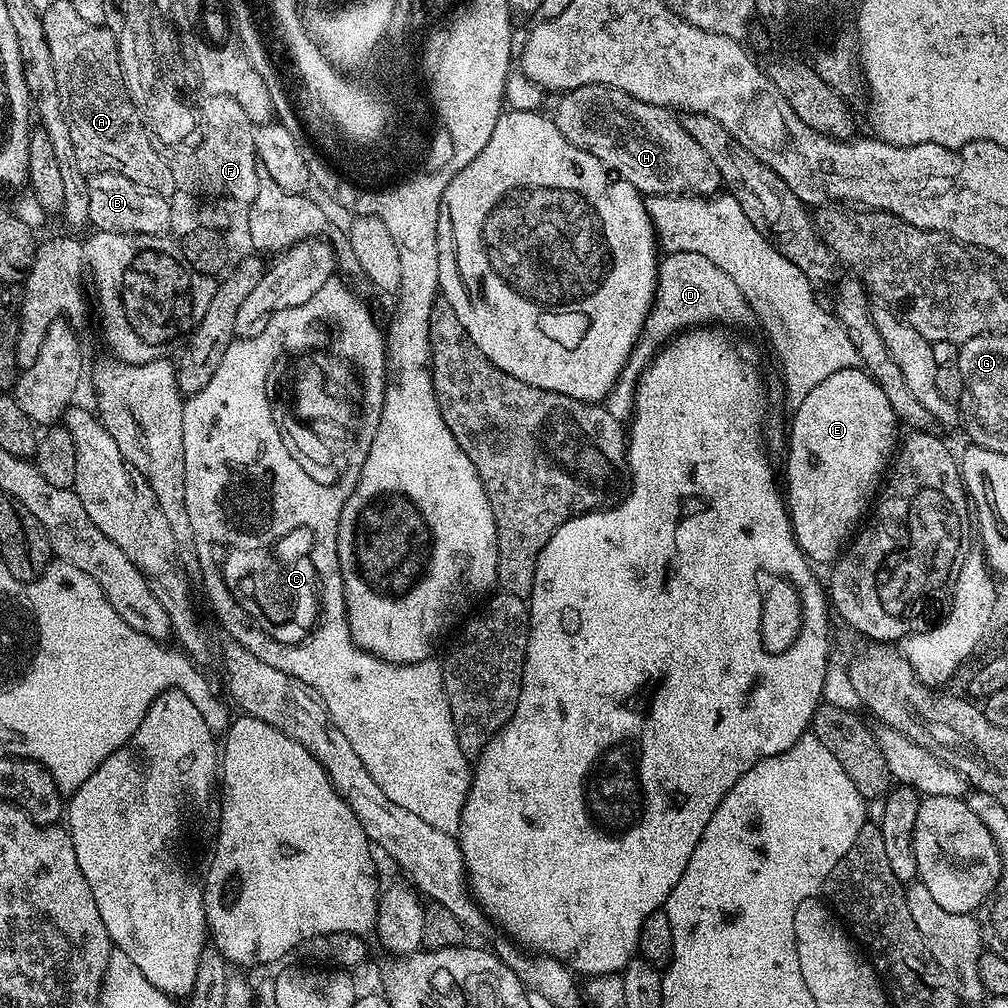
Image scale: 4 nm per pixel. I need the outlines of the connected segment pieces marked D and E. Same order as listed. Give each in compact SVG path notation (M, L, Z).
M669 252L659 261L656 269L656 296L636 341L635 359L651 361L665 341L689 328L708 326L713 322L724 326L744 324L748 316L750 320L748 299L726 270L714 266L714 262L710 262L710 258L702 258L702 254Z
M860 366L830 374L830 378L818 382L818 386L814 386L814 390L810 390L810 394L806 394L806 398L795 407L792 429L788 432L786 507L800 549L813 565L828 566L841 555L842 549L861 527L889 471L890 461L898 448L898 421L890 406L890 398L886 398L882 386L878 386L873 376Z

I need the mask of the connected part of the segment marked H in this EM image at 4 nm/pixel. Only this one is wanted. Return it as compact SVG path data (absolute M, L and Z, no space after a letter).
M591 84L578 86L574 90L563 93L556 104L554 119L558 130L578 150L586 150L594 154L619 179L630 182L645 197L650 196L715 196L721 191L722 181L718 174L718 166L706 158L706 150L686 134L686 130L675 111L654 106L650 102L642 102L614 86Z

